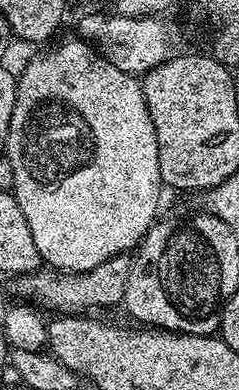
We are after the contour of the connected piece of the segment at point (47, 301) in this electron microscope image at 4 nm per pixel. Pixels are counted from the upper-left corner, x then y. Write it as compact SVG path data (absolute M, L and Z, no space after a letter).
M128 254L116 255L103 265L95 265L90 271L66 273L51 269L38 269L28 275L16 276L17 291L22 295L22 300L36 301L42 308L49 308L57 315L78 315L97 313L100 307L113 307L122 302L127 289L127 277L131 273L132 258Z

